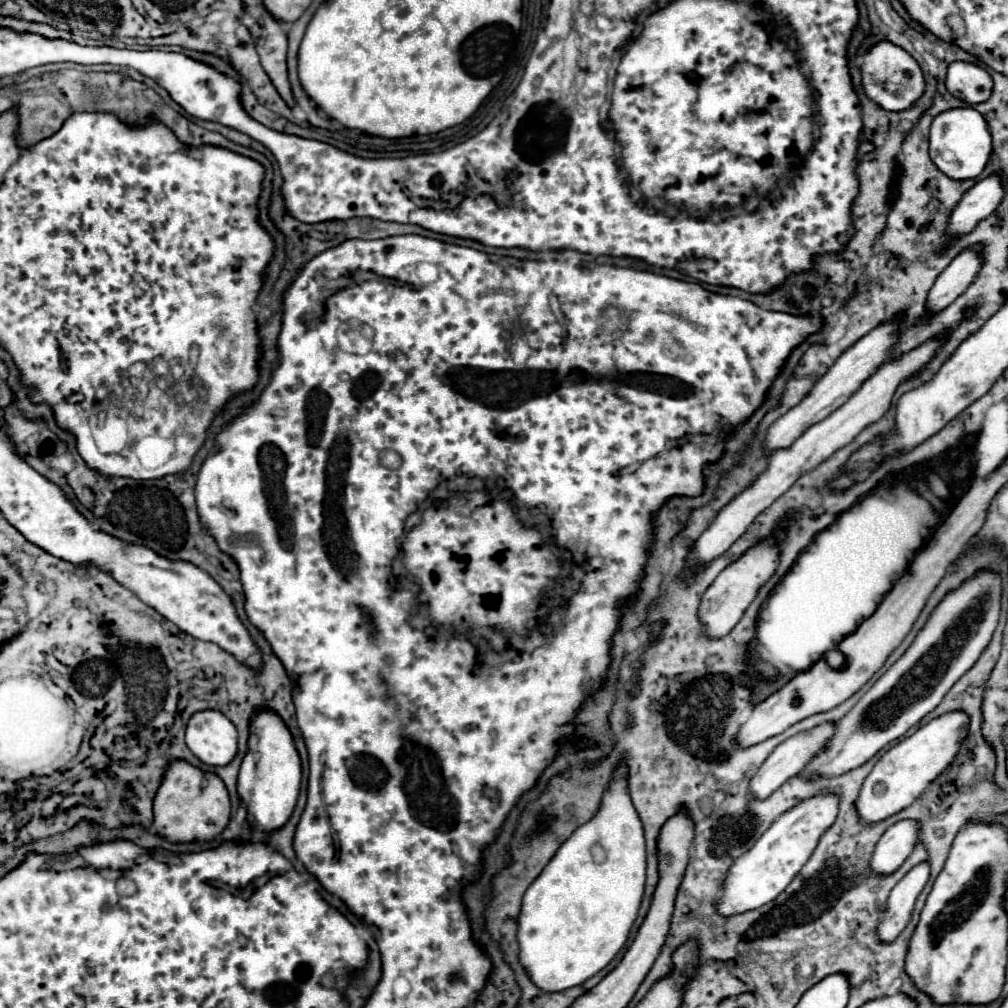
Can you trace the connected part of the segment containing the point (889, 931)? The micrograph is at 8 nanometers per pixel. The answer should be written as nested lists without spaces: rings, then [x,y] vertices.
[[[922,861],[916,867],[912,867],[890,891],[886,915],[878,927],[878,937],[882,941],[894,941],[910,923],[914,903],[920,891],[924,889],[928,877],[930,877],[930,863]]]

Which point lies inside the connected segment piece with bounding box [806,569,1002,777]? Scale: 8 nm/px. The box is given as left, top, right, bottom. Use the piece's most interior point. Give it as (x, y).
(956, 634)

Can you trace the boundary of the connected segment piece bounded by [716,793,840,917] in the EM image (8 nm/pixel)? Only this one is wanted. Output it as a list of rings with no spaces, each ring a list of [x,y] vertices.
[[[822,793],[800,801],[784,815],[780,815],[778,821],[774,821],[772,827],[756,841],[756,845],[744,853],[744,857],[738,857],[728,871],[724,889],[716,901],[718,913],[728,917],[762,907],[768,901],[776,899],[788,887],[794,875],[806,865],[826,829],[834,825],[838,817],[838,803],[840,797],[836,793]]]

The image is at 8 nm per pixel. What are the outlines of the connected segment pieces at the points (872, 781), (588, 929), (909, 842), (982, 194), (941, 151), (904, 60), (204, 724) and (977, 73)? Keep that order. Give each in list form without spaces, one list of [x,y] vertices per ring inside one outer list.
[[[950,711],[928,721],[914,735],[902,739],[898,745],[886,751],[882,759],[874,765],[872,773],[866,777],[860,797],[856,801],[856,809],[862,821],[876,823],[912,805],[924,793],[924,789],[954,761],[960,745],[968,737],[968,729],[968,713]]]
[[[624,765],[616,769],[614,781],[604,793],[600,811],[572,833],[524,893],[522,911],[518,915],[520,963],[528,969],[532,981],[544,991],[564,991],[582,985],[586,979],[602,971],[624,947],[636,921],[644,895],[646,847],[642,823],[628,795],[624,779],[626,771]]]
[[[902,819],[894,823],[878,841],[876,851],[872,855],[870,867],[876,873],[892,873],[896,871],[912,853],[920,839],[920,823],[914,819]]]
[[[992,173],[984,179],[980,179],[958,203],[958,207],[952,211],[948,235],[952,239],[962,237],[970,233],[970,229],[976,227],[978,221],[994,213],[994,209],[1000,205],[1004,197],[1002,177],[1000,173]]]
[[[964,107],[964,109],[950,109],[948,113],[940,113],[934,121],[932,121],[932,127],[930,127],[930,157],[934,161],[934,165],[946,173],[948,177],[952,179],[972,179],[972,177],[978,177],[988,159],[990,159],[990,153],[992,153],[992,135],[990,135],[990,129],[988,129],[988,123],[986,119],[972,107]]]
[[[886,41],[874,45],[866,53],[866,59],[862,65],[862,85],[866,95],[872,97],[872,101],[876,101],[880,107],[888,111],[910,109],[926,91],[926,81],[918,61],[912,55],[908,55],[904,49]]]
[[[206,709],[190,717],[186,745],[206,765],[228,765],[238,749],[238,733],[224,713]]]
[[[954,61],[948,67],[946,87],[954,97],[960,97],[966,103],[976,105],[992,95],[992,77],[986,69],[978,65],[966,61]]]

